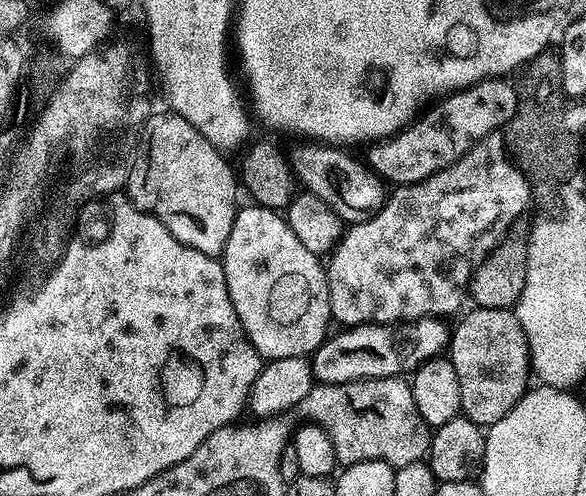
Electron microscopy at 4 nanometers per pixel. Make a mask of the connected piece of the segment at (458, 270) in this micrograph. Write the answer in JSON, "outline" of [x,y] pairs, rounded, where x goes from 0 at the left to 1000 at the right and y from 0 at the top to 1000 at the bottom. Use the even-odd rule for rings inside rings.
{"outline":[[[840,262],[823,282],[816,282],[788,313],[775,331],[768,331],[761,339],[754,339],[754,347],[747,347],[741,355],[734,355],[718,367],[706,367],[700,375],[677,373],[676,383],[662,399],[662,409],[643,427],[642,433],[623,438],[618,448],[599,450],[582,470],[578,486],[567,498],[556,520],[556,550],[560,556],[560,595],[563,597],[563,621],[567,623],[567,639],[582,659],[597,657],[626,657],[630,649],[647,649],[650,653],[681,653],[684,649],[710,649],[717,641],[746,641],[749,645],[763,643],[763,633],[787,631],[785,615],[790,613],[792,601],[800,599],[805,550],[816,540],[816,532],[823,532],[823,524],[829,524],[829,516],[836,516],[836,508],[843,508],[843,500],[852,488],[867,474],[867,462],[872,460],[886,440],[896,438],[901,411],[910,405],[908,381],[894,359],[891,345],[884,341],[881,329],[874,325],[860,290],[860,272],[853,262]],[[703,456],[710,462],[710,472],[717,478],[717,504],[724,510],[724,536],[730,544],[703,544],[703,512],[696,502],[701,500],[703,488]],[[657,512],[662,518],[662,530],[657,532],[655,544],[648,536],[642,536],[642,520],[648,520]]]}

